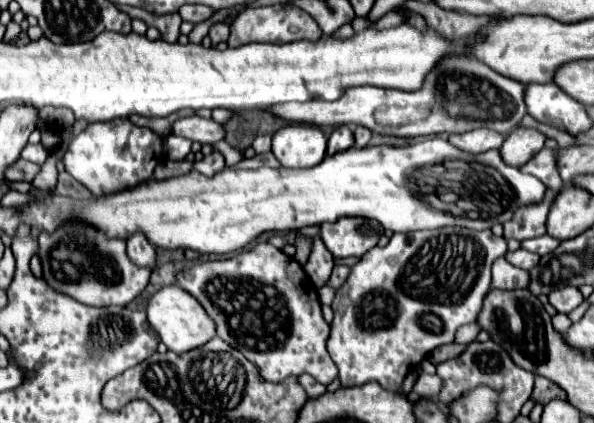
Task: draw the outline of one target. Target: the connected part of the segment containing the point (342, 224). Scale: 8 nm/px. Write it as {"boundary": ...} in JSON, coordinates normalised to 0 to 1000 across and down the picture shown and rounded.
{"boundary":[[[572,513],[562,527],[545,527],[539,560],[545,570],[545,579],[552,584],[552,593],[566,608],[566,612],[579,612],[579,608],[609,608],[613,598],[620,598],[640,565],[640,556],[646,551],[646,537],[640,527],[633,527],[630,518],[613,518],[613,513]]]}

